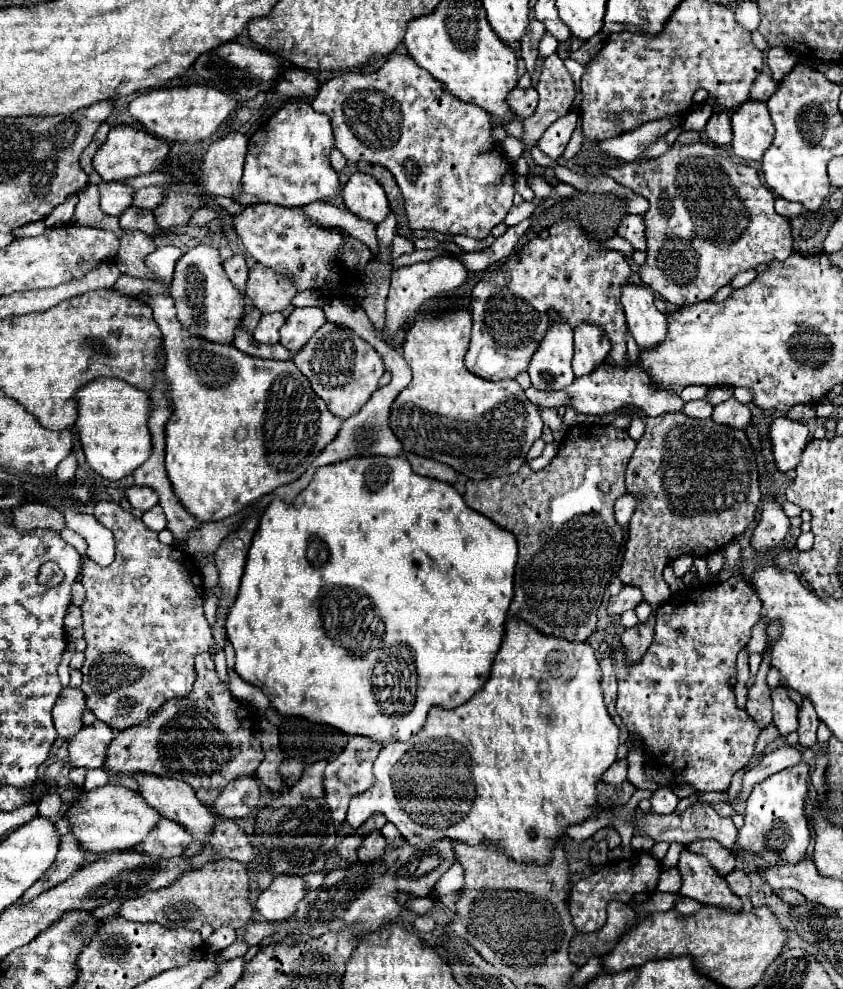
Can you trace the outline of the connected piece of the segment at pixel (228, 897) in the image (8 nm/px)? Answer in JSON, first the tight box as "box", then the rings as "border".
{"box":[118,858,252,930],"border":[[[228,858],[212,860],[202,868],[184,872],[166,888],[124,900],[118,914],[134,922],[158,922],[162,926],[180,926],[186,930],[200,930],[204,924],[210,924],[212,928],[228,926],[240,930],[252,916],[252,892],[246,870],[240,862],[232,862]]]}

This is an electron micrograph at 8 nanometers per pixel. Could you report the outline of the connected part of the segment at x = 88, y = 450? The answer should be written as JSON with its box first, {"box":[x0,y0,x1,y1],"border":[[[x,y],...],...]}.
{"box":[74,378,152,480],"border":[[[98,378],[98,380],[86,384],[84,388],[80,388],[76,398],[78,398],[78,420],[76,420],[74,428],[80,436],[82,450],[86,454],[86,462],[90,464],[90,468],[96,474],[100,474],[106,480],[122,480],[124,476],[132,474],[138,466],[142,466],[150,458],[150,452],[152,452],[152,442],[150,442],[150,432],[148,432],[150,402],[148,402],[148,394],[144,390],[128,386],[124,380]]]}

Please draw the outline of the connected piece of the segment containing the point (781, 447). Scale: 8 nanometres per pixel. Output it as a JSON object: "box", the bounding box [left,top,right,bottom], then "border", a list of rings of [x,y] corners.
{"box":[770,418,810,472],"border":[[[776,418],[770,428],[770,440],[778,470],[788,472],[800,464],[804,446],[810,440],[810,428],[802,422]]]}

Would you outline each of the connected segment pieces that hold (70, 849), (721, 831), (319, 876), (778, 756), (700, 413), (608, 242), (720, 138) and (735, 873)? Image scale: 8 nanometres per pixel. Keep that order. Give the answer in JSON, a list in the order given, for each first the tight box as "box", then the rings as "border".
[{"box":[18,832,86,904],"border":[[[70,832],[60,836],[60,854],[56,854],[56,862],[48,868],[48,874],[44,874],[40,882],[36,882],[32,888],[24,892],[24,898],[20,898],[18,904],[30,902],[32,898],[40,896],[44,890],[50,890],[60,882],[64,882],[66,878],[70,878],[70,874],[74,874],[84,864],[84,858],[86,858],[86,850],[76,846]]]},{"box":[636,802,736,848],"border":[[[698,802],[692,808],[688,808],[684,814],[642,814],[640,810],[636,810],[636,830],[644,830],[648,832],[656,842],[682,842],[682,844],[690,844],[694,840],[700,838],[714,838],[718,840],[722,846],[732,848],[736,842],[736,828],[732,824],[730,818],[722,818],[720,814],[716,814],[716,810],[708,804],[708,802]]]},{"box":[304,870,327,890],"border":[[[322,870],[322,872],[314,872],[304,876],[305,884],[308,890],[315,890],[322,885],[327,872]]]},{"box":[734,746,802,802],"border":[[[782,746],[782,748],[766,754],[754,768],[750,768],[744,774],[742,790],[738,792],[734,802],[746,802],[756,784],[760,784],[762,780],[766,780],[768,776],[772,776],[780,770],[796,766],[800,760],[802,760],[802,752],[800,752],[800,748],[794,748],[794,746]]]},{"box":[683,398,712,420],"border":[[[708,398],[694,400],[684,405],[683,412],[694,419],[706,420],[712,416],[712,404],[708,402]]]},{"box":[601,235,633,258],"border":[[[616,235],[612,238],[608,238],[601,242],[601,248],[608,248],[611,250],[619,251],[624,256],[631,258],[633,253],[632,245],[624,238],[620,238],[620,236]]]},{"box":[704,112,732,146],"border":[[[714,112],[704,130],[706,140],[716,146],[728,146],[732,142],[732,126],[728,112]]]},{"box":[724,870,750,898],"border":[[[732,870],[732,874],[726,874],[724,880],[728,882],[730,890],[740,896],[740,898],[746,898],[748,892],[750,892],[750,878],[744,870]]]}]

